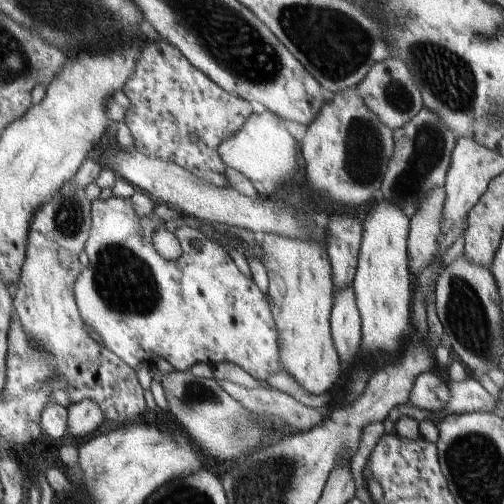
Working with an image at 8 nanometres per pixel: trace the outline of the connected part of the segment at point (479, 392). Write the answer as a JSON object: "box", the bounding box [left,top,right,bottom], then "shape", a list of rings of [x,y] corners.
{"box":[433,378,497,417],"shape":[[[468,378],[463,382],[450,381],[450,400],[446,408],[439,413],[433,413],[437,417],[445,417],[451,414],[471,412],[493,412],[497,405],[494,397],[488,390],[474,378]]]}

